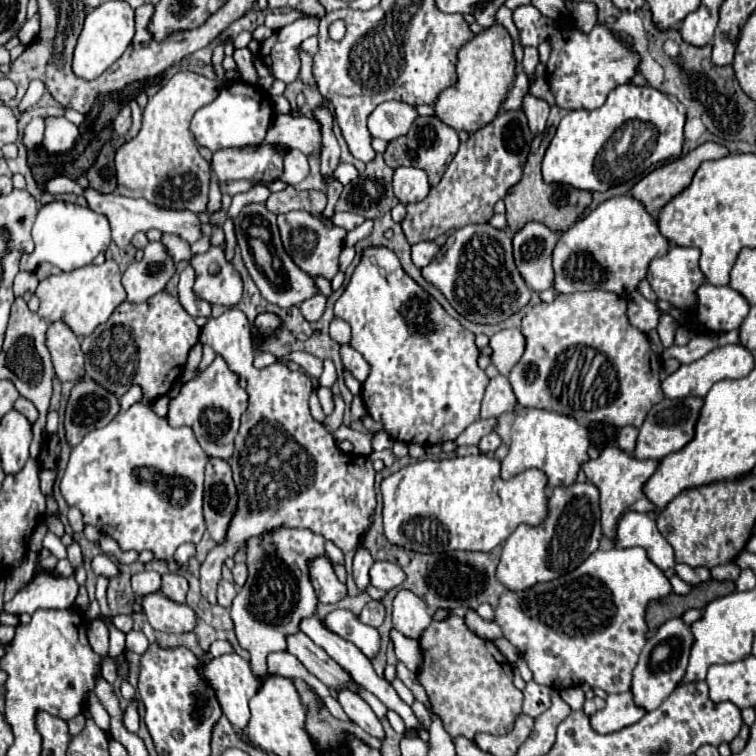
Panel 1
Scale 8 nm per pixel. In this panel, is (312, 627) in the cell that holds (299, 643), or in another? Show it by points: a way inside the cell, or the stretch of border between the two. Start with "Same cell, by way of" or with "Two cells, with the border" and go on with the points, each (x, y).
Two cells, with the border (301, 631), (312, 642), (321, 646), (326, 651), (326, 654), (330, 655), (330, 658), (338, 662), (359, 684), (359, 687)

